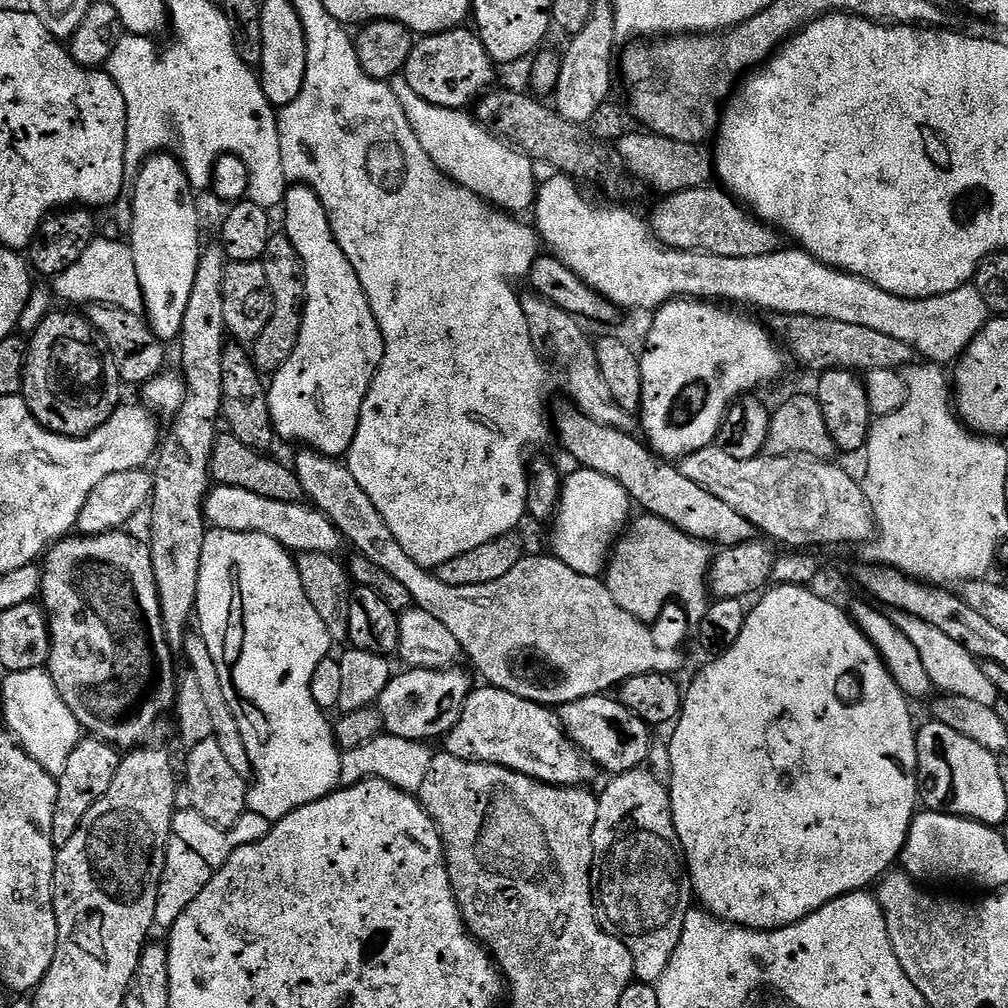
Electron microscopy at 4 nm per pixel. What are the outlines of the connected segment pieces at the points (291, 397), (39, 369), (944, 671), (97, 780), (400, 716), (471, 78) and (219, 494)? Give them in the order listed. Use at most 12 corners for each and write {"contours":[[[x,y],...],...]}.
{"contours":[[[289,187],[304,267],[294,354],[267,385],[281,441],[347,457],[382,330],[330,230]],[[76,310],[26,344],[22,395],[59,436],[118,407],[116,365]],[[893,611],[933,689],[995,705],[981,661],[930,622]],[[81,739],[58,778],[52,842],[74,838],[110,790],[115,744]],[[459,667],[393,675],[378,711],[390,736],[439,741],[474,687]],[[471,27],[420,36],[402,75],[426,102],[464,110],[497,65]],[[216,486],[212,528],[266,534],[293,554],[339,553],[342,537],[308,502]]]}

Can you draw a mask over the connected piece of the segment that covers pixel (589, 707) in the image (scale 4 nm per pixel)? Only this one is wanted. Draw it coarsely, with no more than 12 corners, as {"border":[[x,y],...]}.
{"border":[[608,694],[559,705],[560,725],[608,774],[647,765],[653,729]]}

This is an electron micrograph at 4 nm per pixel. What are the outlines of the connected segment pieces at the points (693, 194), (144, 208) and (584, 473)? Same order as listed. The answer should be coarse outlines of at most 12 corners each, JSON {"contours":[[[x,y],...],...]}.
{"contours":[[[723,187],[665,195],[650,215],[679,252],[762,258],[781,233]],[[179,159],[135,173],[132,264],[152,332],[175,341],[200,216]],[[610,478],[562,480],[550,552],[599,577],[633,515]]]}

